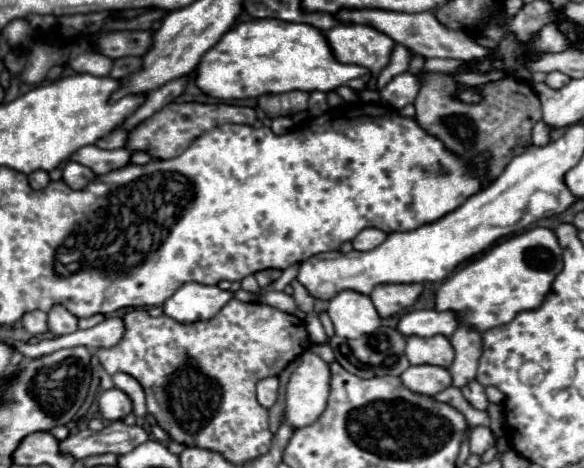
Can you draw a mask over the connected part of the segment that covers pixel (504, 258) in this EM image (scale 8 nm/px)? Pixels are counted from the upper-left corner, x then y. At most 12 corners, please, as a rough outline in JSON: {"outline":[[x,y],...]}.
{"outline":[[550,228],[494,244],[438,290],[480,332],[538,308],[562,268]]}

